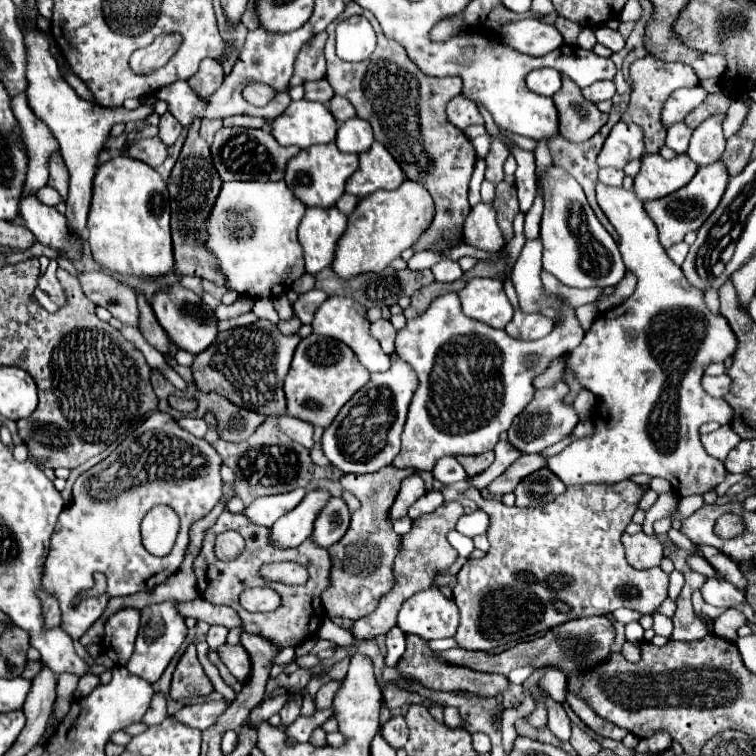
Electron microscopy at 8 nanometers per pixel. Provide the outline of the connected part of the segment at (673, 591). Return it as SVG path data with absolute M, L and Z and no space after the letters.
M674 571L674 573L670 575L670 589L668 589L668 595L670 595L672 601L678 599L680 591L682 591L682 585L684 585L684 577L682 577L678 571Z

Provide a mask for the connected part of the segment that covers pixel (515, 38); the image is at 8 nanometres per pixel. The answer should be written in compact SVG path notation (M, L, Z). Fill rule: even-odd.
M524 19L508 23L500 29L502 43L528 55L546 55L564 45L564 37L552 25L544 25L538 19Z

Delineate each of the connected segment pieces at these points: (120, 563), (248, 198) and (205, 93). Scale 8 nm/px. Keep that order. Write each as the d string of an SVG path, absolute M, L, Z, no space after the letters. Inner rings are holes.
M164 411L152 413L136 431L132 431L118 447L112 451L104 461L94 465L90 471L82 473L74 483L74 499L72 505L68 505L56 523L56 529L52 533L52 545L50 553L44 565L44 577L42 577L42 595L44 595L44 581L46 581L46 595L54 595L60 601L62 607L62 629L68 631L72 639L80 639L86 629L100 619L100 615L106 609L106 603L114 595L130 595L138 591L150 591L162 581L166 581L170 575L176 573L180 567L186 547L188 547L188 529L194 521L208 515L210 509L218 503L222 495L222 479L220 479L220 455L214 451L210 443L204 439L194 437L186 429L182 429L172 415ZM166 503L170 505L178 517L180 517L180 533L172 547L172 553L166 557L154 557L146 553L142 541L140 541L140 521L144 513L148 513L150 507ZM100 571L108 579L108 589L100 597L92 597L86 601L74 603L78 591L90 589L94 579L92 573Z
M230 181L222 183L222 189L216 197L216 203L206 221L206 249L216 259L216 269L224 275L224 285L240 295L248 295L252 299L274 297L290 289L290 285L306 273L302 247L296 237L298 223L304 215L306 205L294 197L294 193L286 187L284 181Z
M204 59L200 63L198 73L188 79L188 85L200 99L208 99L222 85L222 81L224 81L224 73L220 63L216 59Z

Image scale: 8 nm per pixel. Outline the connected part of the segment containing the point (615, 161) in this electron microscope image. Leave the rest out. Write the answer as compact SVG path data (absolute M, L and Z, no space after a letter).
M618 121L610 135L604 141L604 147L596 159L598 167L614 167L614 169L624 169L626 163L632 159L642 157L642 129L636 125L626 125Z

